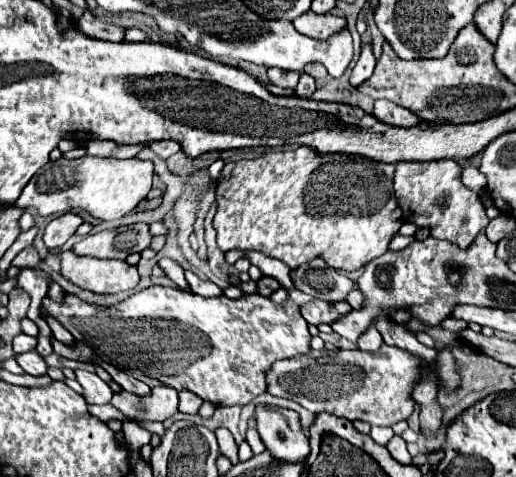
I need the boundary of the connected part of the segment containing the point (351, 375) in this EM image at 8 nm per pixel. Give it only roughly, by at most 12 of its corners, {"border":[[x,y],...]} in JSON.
{"border":[[387,344],[311,350],[275,362],[271,396],[313,414],[393,426],[411,416],[427,370],[459,386],[457,362],[435,368]]}

